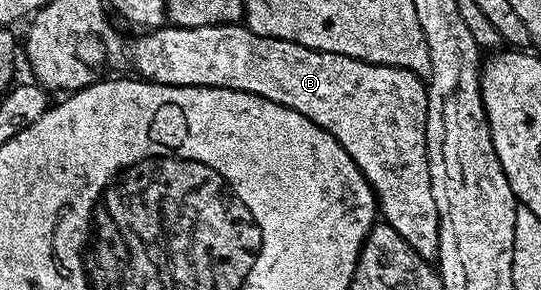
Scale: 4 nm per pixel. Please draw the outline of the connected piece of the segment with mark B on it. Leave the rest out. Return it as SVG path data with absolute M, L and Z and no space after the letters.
M165 24L161 26L159 30L150 30L141 33L139 37L140 39L136 42L137 72L135 71L135 73L139 75L141 79L150 82L160 82L163 86L217 86L218 88L226 88L227 90L250 92L254 96L262 96L274 104L282 104L286 108L290 108L294 112L306 116L306 120L318 124L318 128L330 132L330 136L334 136L334 140L338 140L338 144L342 144L342 148L346 148L350 160L354 160L354 164L358 164L362 176L372 185L372 191L376 194L378 210L382 215L383 221L391 224L394 228L394 232L398 232L398 236L402 236L402 240L406 240L406 244L410 244L410 248L414 248L414 252L418 252L418 256L432 260L439 255L440 217L438 216L438 208L434 204L434 192L430 192L430 172L428 171L428 153L426 152L428 88L425 79L421 77L421 75L410 72L409 70L403 70L397 66L370 64L369 62L363 62L362 60L351 58L350 56L342 56L334 52L306 48L302 44L291 42L290 40L255 34L254 31L248 29L247 25L244 24L199 26L198 28L182 28L181 26Z

